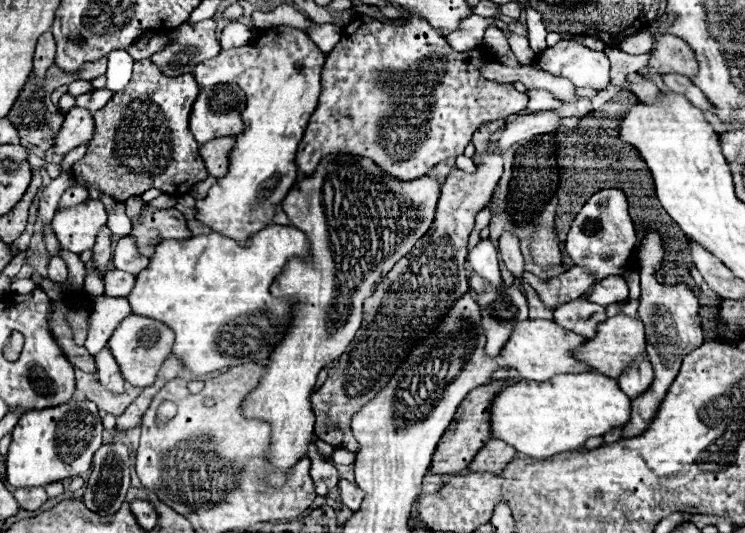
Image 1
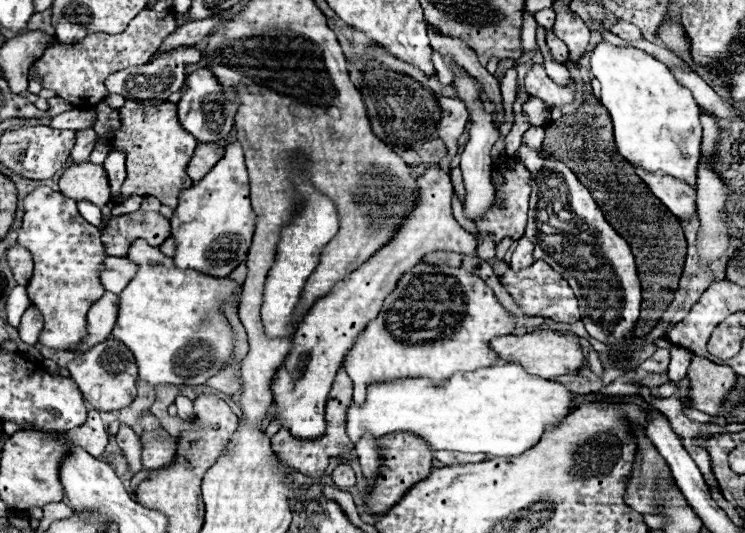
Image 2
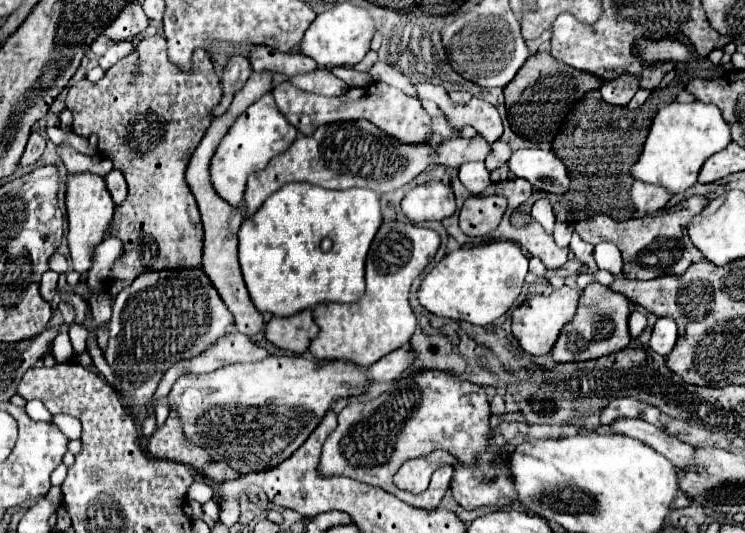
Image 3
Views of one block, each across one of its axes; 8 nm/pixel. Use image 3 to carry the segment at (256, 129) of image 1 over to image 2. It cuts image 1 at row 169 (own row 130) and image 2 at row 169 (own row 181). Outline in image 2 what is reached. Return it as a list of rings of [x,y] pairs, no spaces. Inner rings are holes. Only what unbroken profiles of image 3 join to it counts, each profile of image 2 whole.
[[[240,142],[226,144],[226,154],[198,184],[180,192],[178,208],[170,218],[176,238],[176,266],[194,268],[210,276],[228,276],[246,260],[256,228],[256,212],[250,206],[250,180]]]

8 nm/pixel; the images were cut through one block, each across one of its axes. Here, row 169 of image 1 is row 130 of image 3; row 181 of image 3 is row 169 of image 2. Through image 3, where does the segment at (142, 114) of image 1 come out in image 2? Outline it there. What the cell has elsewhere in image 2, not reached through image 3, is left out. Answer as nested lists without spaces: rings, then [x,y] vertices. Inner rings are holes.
[[[126,100],[120,112],[120,128],[110,136],[110,148],[126,154],[126,180],[122,184],[122,200],[128,196],[156,196],[162,204],[176,208],[178,194],[194,182],[186,174],[186,166],[194,154],[198,142],[192,134],[184,132],[178,122],[176,104],[164,102],[156,106],[144,106],[134,100]]]

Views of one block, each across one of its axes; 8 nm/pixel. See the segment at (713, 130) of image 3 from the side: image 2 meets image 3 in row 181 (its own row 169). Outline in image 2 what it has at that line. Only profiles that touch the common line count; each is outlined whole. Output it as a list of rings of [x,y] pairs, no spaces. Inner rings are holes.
[[[602,40],[590,52],[590,68],[596,80],[602,84],[602,98],[600,102],[612,116],[614,122],[614,138],[616,148],[624,160],[632,166],[638,166],[646,172],[664,172],[666,176],[674,176],[690,186],[696,184],[696,166],[700,160],[700,140],[702,140],[702,126],[700,126],[700,106],[694,102],[688,88],[680,86],[672,76],[670,68],[660,60],[652,58],[644,50],[638,48],[616,48]]]

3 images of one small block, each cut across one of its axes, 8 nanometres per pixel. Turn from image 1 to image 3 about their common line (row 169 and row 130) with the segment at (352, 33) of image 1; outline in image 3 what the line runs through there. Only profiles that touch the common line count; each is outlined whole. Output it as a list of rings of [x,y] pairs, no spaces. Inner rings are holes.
[[[290,80],[278,84],[274,90],[274,100],[280,108],[280,112],[290,120],[290,124],[304,136],[310,136],[318,126],[332,124],[332,122],[344,122],[344,120],[370,120],[380,128],[384,134],[400,140],[402,144],[422,144],[430,138],[432,122],[426,110],[422,108],[420,100],[414,96],[404,94],[402,90],[388,86],[384,82],[372,82],[366,88],[348,88],[346,94],[328,98],[320,94],[310,94],[300,88],[296,88]]]

